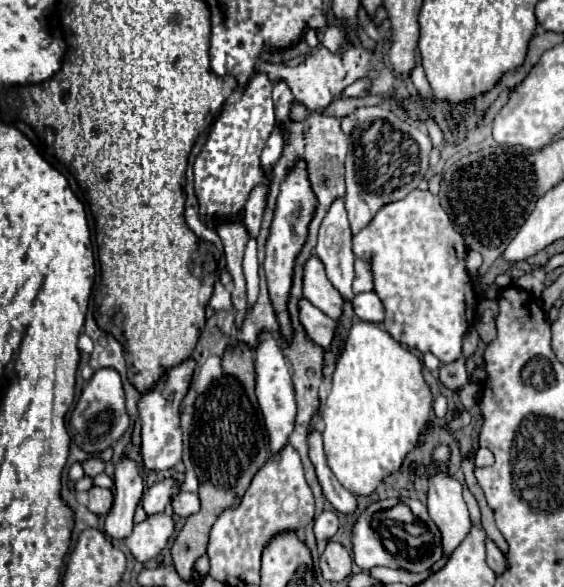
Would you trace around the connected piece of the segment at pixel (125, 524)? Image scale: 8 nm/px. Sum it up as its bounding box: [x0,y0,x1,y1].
[104,458,144,540]

